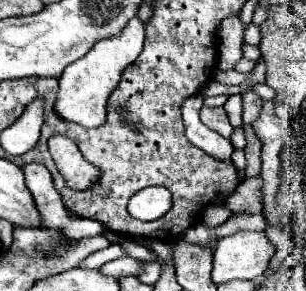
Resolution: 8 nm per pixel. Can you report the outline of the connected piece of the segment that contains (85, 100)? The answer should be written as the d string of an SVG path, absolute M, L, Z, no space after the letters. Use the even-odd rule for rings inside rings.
M135 16L121 30L121 34L97 42L93 50L89 50L83 58L75 60L59 78L59 94L55 104L57 114L85 128L101 126L105 122L105 102L113 92L113 88L117 86L123 68L135 62L135 58L141 54L143 40L145 40L145 28L143 28L143 22Z

